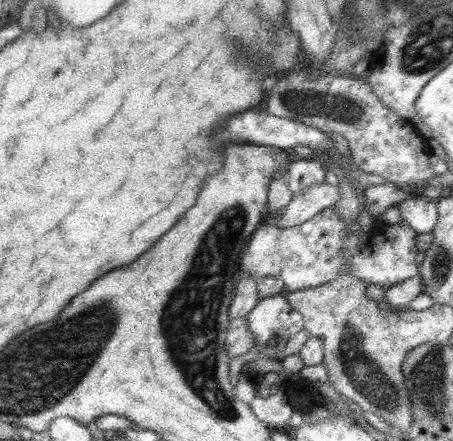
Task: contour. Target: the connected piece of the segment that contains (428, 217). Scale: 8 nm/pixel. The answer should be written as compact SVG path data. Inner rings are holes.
M406 197L396 203L397 208L393 212L403 220L407 227L414 233L429 234L437 221L436 200L426 200L425 198Z

